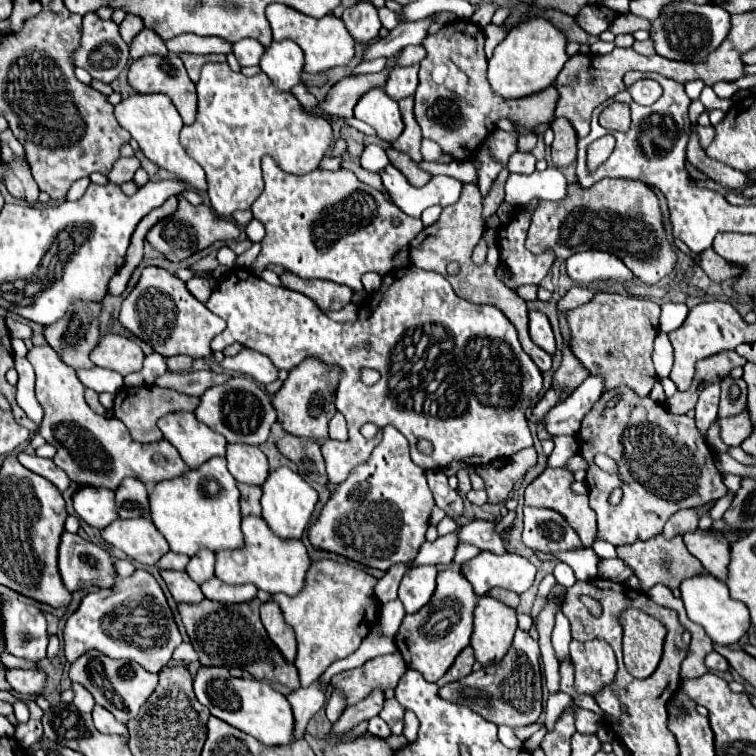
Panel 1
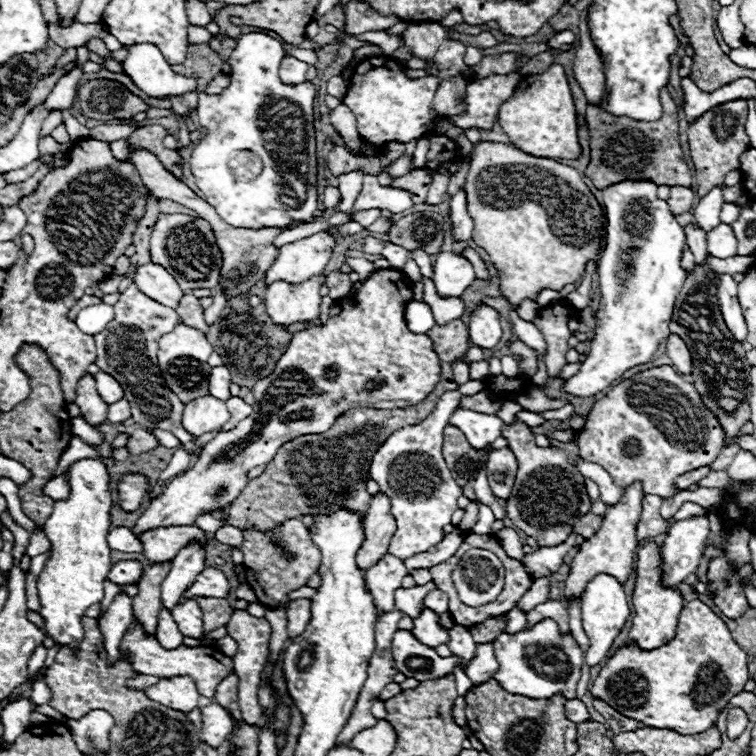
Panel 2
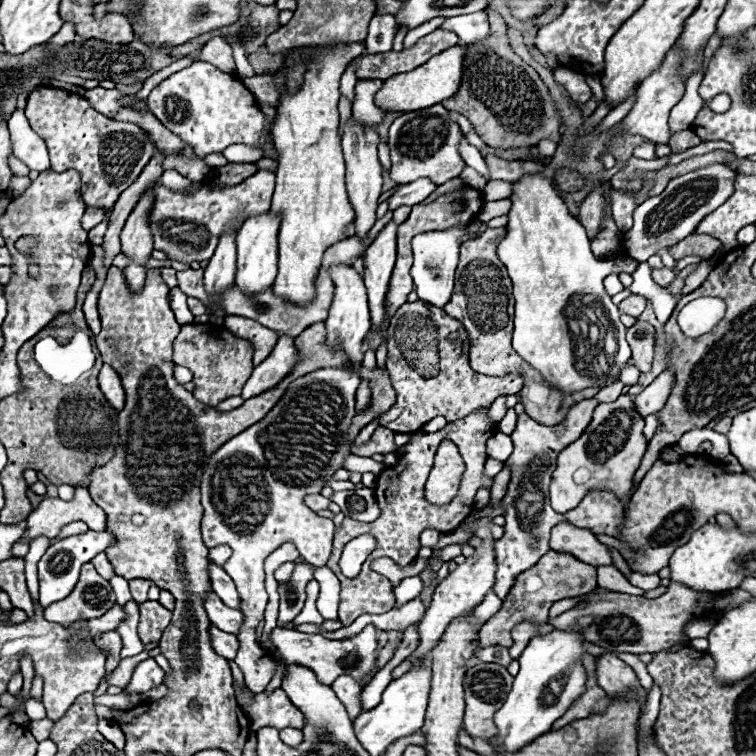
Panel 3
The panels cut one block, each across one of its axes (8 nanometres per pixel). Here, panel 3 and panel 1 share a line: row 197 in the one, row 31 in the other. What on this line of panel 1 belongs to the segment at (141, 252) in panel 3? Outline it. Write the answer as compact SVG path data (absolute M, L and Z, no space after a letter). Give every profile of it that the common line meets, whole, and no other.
M142 30L130 44L130 56L134 60L142 58L142 56L148 56L148 54L158 54L158 56L166 56L170 54L170 50L166 48L164 40L158 38L158 34L154 34L152 30Z

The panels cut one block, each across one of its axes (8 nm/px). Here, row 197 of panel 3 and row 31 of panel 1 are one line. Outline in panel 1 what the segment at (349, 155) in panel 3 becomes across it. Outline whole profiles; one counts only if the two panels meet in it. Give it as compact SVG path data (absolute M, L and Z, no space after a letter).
M358 2L350 8L346 8L342 14L342 20L344 20L350 36L362 46L368 46L382 28L378 12L370 2Z

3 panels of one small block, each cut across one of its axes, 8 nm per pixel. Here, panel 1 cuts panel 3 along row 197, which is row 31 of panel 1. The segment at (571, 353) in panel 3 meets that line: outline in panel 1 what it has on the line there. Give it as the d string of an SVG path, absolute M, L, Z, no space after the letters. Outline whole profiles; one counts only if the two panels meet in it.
M534 18L530 22L516 24L510 34L496 46L494 56L488 60L488 82L498 96L530 96L552 86L566 60L568 56L564 34L548 20Z

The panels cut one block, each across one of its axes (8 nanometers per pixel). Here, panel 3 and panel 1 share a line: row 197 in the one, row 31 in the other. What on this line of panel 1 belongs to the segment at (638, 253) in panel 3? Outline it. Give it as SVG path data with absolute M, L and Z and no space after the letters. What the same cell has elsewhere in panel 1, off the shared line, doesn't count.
M678 2L678 6L672 6L658 18L658 22L652 22L650 38L656 44L656 52L660 56L666 56L670 60L680 62L704 62L712 50L716 50L726 36L730 34L730 12L726 12L722 6L706 4L706 6L694 6L690 2Z

